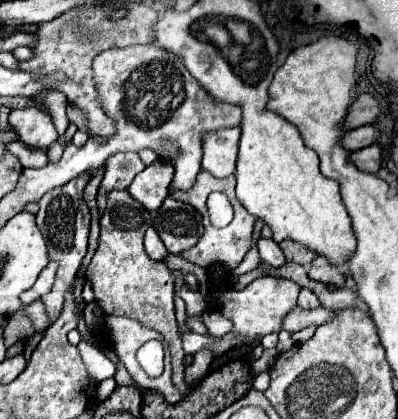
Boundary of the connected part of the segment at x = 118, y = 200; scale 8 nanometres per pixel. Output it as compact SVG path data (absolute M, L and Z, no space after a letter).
M111 191L107 211L101 217L99 247L87 267L87 281L93 287L95 301L107 315L127 315L139 319L145 327L157 329L171 345L172 382L182 394L188 390L184 382L184 357L181 337L177 331L173 305L173 275L159 261L153 261L143 249L143 235L151 225L151 213L135 201L129 191Z

